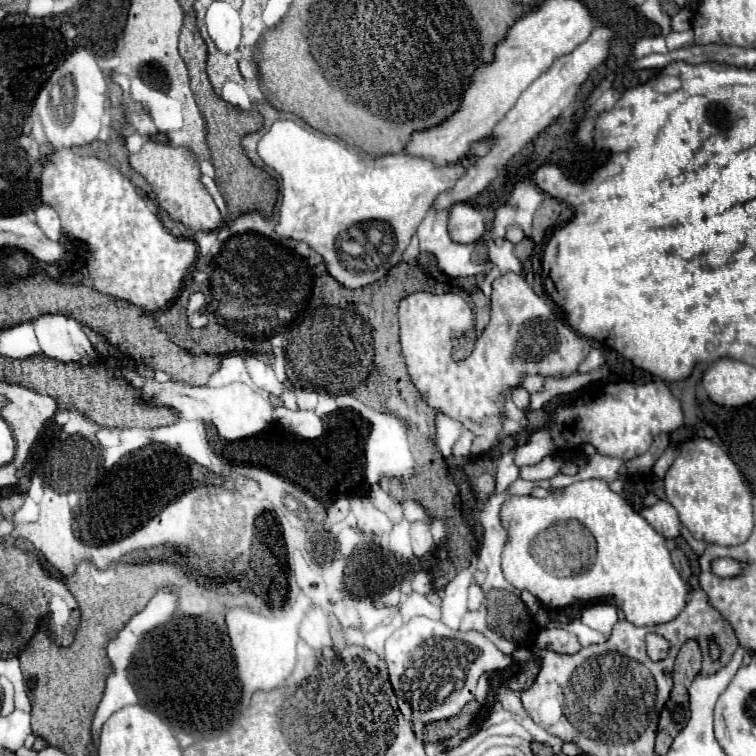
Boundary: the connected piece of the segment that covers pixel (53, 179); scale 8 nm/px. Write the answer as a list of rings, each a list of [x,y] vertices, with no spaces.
[[[68,148],[56,150],[44,164],[42,178],[40,178],[41,204],[50,204],[62,223],[65,234],[74,236],[88,246],[88,284],[96,290],[128,300],[134,306],[140,306],[148,312],[160,312],[162,308],[168,308],[174,304],[178,292],[182,290],[182,282],[190,276],[196,258],[198,258],[198,246],[194,240],[172,236],[164,224],[160,222],[156,207],[149,207],[149,196],[138,188],[134,182],[139,174],[131,167],[122,166],[122,170],[129,175],[120,174],[114,166],[110,166],[104,160],[98,160],[94,156],[76,156]]]

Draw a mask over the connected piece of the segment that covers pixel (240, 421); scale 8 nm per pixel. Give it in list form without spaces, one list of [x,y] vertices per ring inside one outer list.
[[[130,366],[118,370],[116,376],[128,378],[134,388],[144,392],[144,396],[152,398],[152,404],[172,406],[184,420],[204,420],[206,424],[214,424],[218,434],[226,440],[240,440],[240,438],[254,436],[272,422],[272,404],[268,400],[262,400],[262,396],[258,392],[254,392],[252,388],[248,388],[244,384],[234,384],[234,386],[226,386],[226,388],[190,386],[190,384],[170,380],[166,374],[162,380],[144,378]]]

